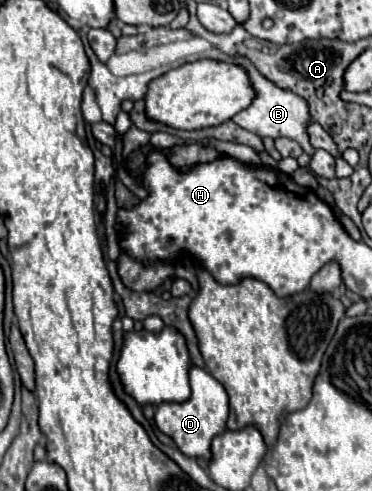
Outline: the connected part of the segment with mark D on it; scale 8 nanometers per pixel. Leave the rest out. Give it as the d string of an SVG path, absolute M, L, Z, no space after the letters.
M198 366L190 368L190 386L192 386L192 394L186 402L158 404L154 420L156 420L158 428L176 442L176 446L180 448L182 454L210 460L212 438L226 430L228 394L226 394L224 386L214 376L210 376L204 368L198 368Z

